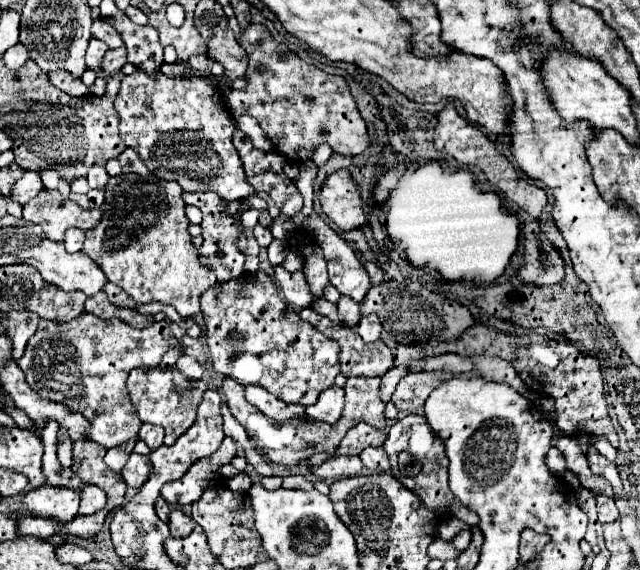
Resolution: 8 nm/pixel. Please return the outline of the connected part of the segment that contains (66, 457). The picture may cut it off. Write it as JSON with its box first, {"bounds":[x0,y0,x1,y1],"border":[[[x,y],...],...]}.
{"bounds":[58,432,72,468],"border":[[[60,432],[58,438],[60,438],[58,460],[60,460],[60,464],[64,468],[70,468],[70,464],[72,464],[72,444],[70,444],[70,440],[66,440],[66,432]]]}

